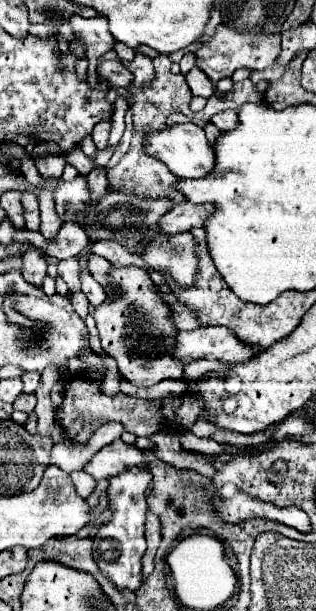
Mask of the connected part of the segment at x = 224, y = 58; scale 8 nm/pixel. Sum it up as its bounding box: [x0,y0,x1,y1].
[196,26,280,84]

